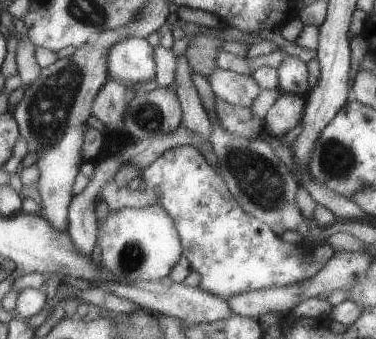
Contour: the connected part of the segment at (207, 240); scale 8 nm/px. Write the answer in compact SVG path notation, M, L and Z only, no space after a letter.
M179 145L164 150L142 170L141 178L143 184L137 191L118 187L114 180L105 183L100 190L102 200L113 211L159 203L173 219L182 255L189 262L190 272L199 276L197 287L202 291L226 301L242 292L304 281L323 266L306 263L305 248L281 240L262 220L247 214L229 194L216 170L194 146Z

